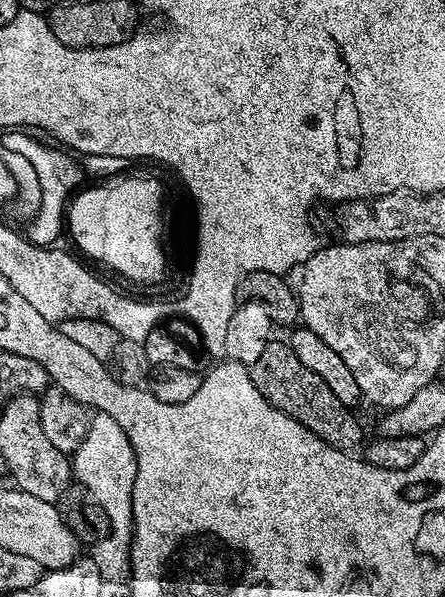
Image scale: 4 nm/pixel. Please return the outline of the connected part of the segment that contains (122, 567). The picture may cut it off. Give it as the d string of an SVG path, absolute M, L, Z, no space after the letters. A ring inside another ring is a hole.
M114 433L114 447L96 447L96 457L77 458L78 461L70 461L73 478L85 487L87 496L90 499L92 497L102 509L114 529L110 543L98 542L92 552L92 558L104 581L123 581L131 570L131 560L126 548L131 544L133 487L134 477L137 476L136 454L130 445L128 435Z

